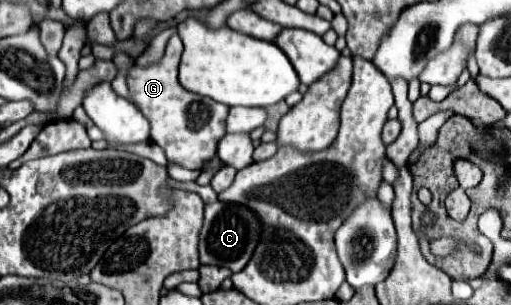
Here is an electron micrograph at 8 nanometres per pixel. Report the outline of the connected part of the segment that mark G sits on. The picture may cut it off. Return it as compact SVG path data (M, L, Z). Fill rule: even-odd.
M172 35L162 59L152 65L130 67L126 81L130 89L130 101L148 117L152 125L152 141L166 153L168 163L182 165L186 169L202 169L206 161L216 155L216 145L224 137L224 123L228 107L212 101L210 97L186 91L178 81L178 63L182 55L182 39Z

